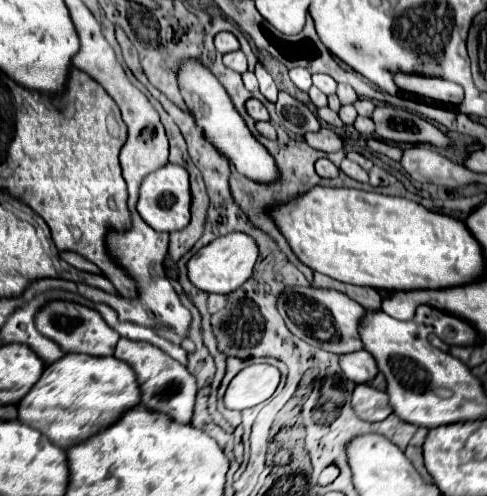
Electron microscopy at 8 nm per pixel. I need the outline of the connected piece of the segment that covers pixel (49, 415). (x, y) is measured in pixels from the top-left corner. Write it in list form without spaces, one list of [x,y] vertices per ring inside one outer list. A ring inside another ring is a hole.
[[[64,354],[46,366],[36,386],[20,400],[18,420],[48,436],[52,444],[68,450],[114,424],[140,402],[140,388],[132,368],[114,356]]]

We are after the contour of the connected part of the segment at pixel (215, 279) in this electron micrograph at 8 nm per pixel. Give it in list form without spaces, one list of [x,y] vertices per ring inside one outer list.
[[[226,234],[208,246],[204,246],[196,256],[188,262],[188,276],[192,284],[196,284],[204,292],[218,292],[218,294],[230,294],[236,288],[240,288],[254,272],[254,264],[258,260],[258,244],[248,234]]]

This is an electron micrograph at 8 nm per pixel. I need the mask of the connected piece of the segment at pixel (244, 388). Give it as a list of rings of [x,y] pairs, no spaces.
[[[252,364],[240,370],[224,394],[224,404],[230,410],[252,408],[268,400],[280,382],[280,372],[272,364]]]

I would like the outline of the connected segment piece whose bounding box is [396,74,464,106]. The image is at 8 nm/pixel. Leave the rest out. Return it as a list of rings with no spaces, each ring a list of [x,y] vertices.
[[[398,74],[396,84],[400,90],[430,98],[434,102],[448,102],[448,104],[460,104],[464,98],[464,92],[460,85],[453,84],[440,78],[424,78],[424,76],[408,76],[408,74]]]

